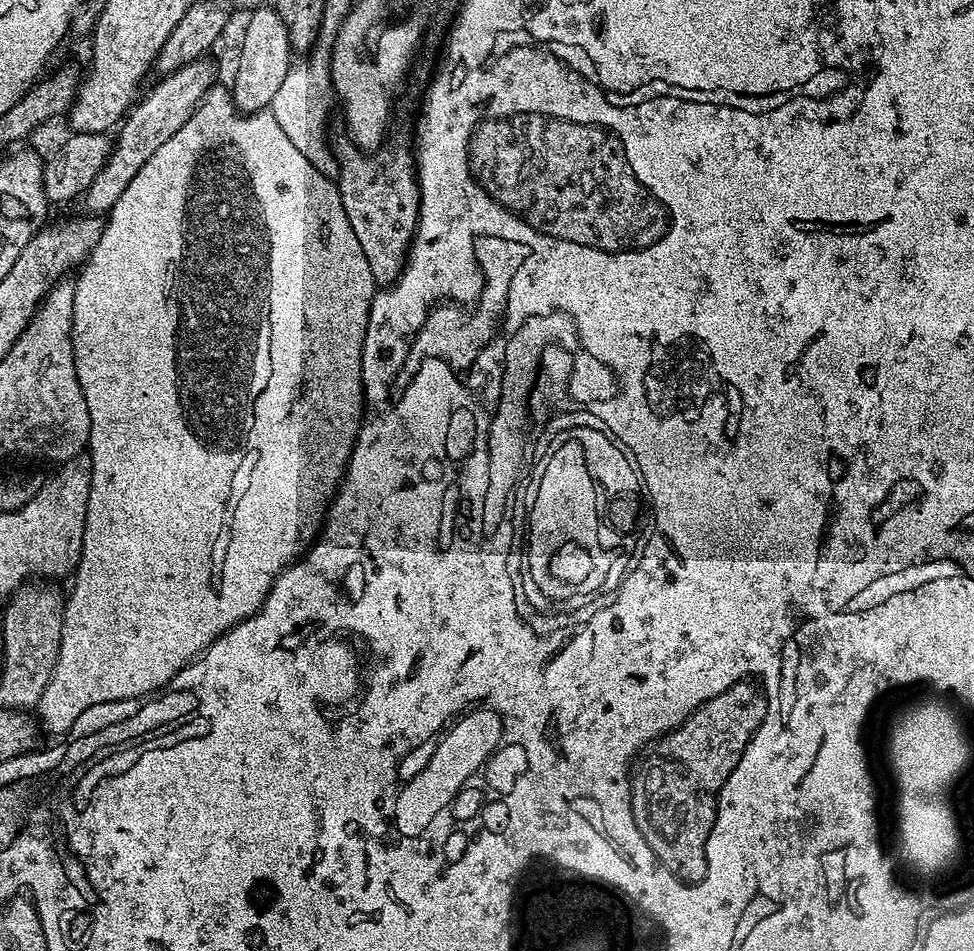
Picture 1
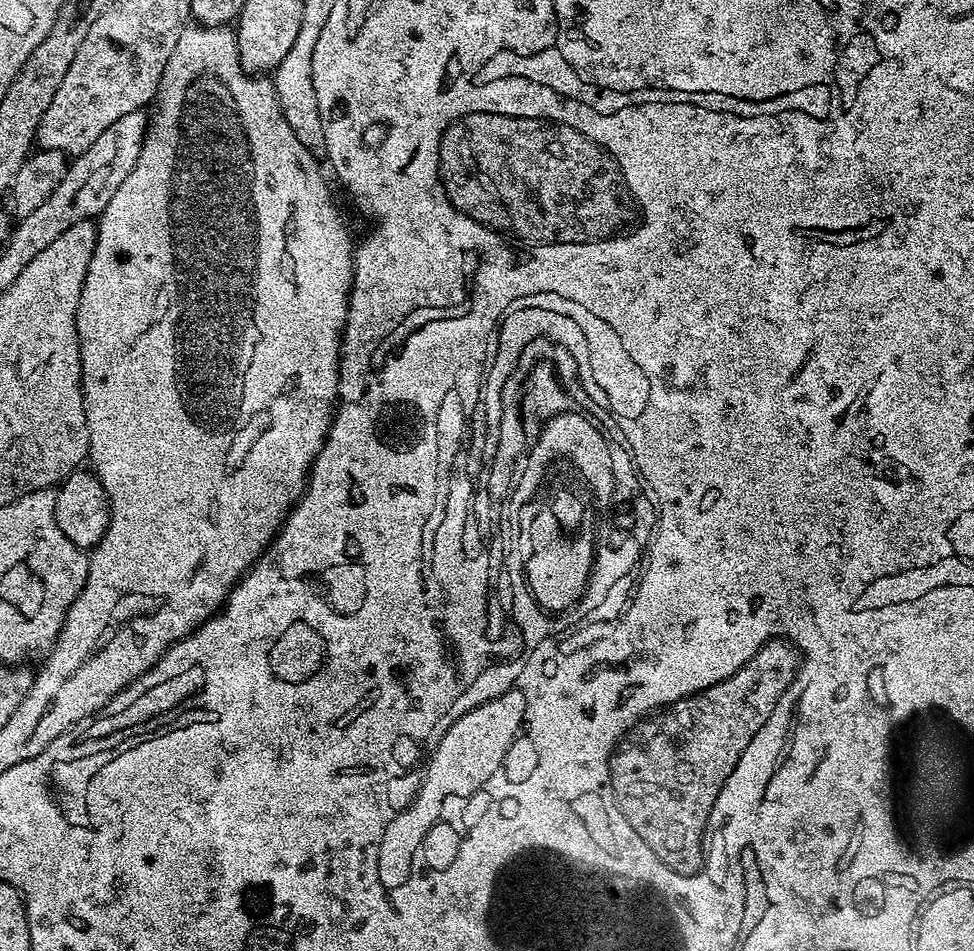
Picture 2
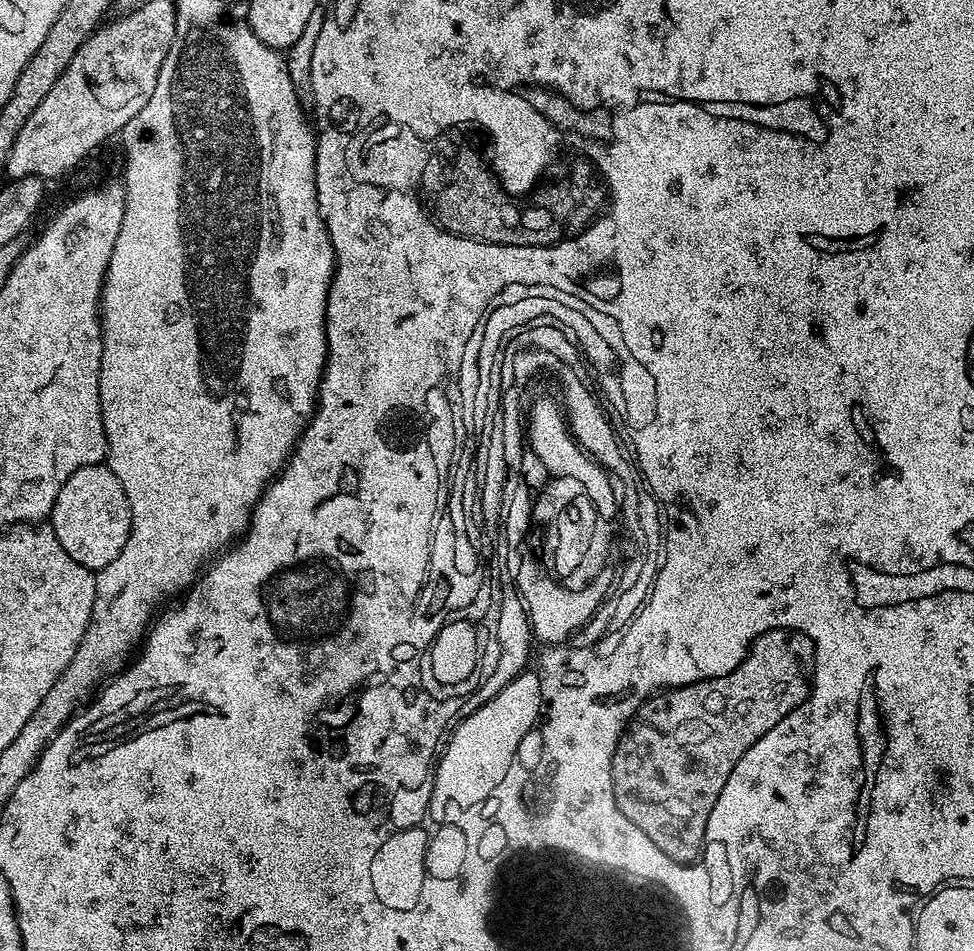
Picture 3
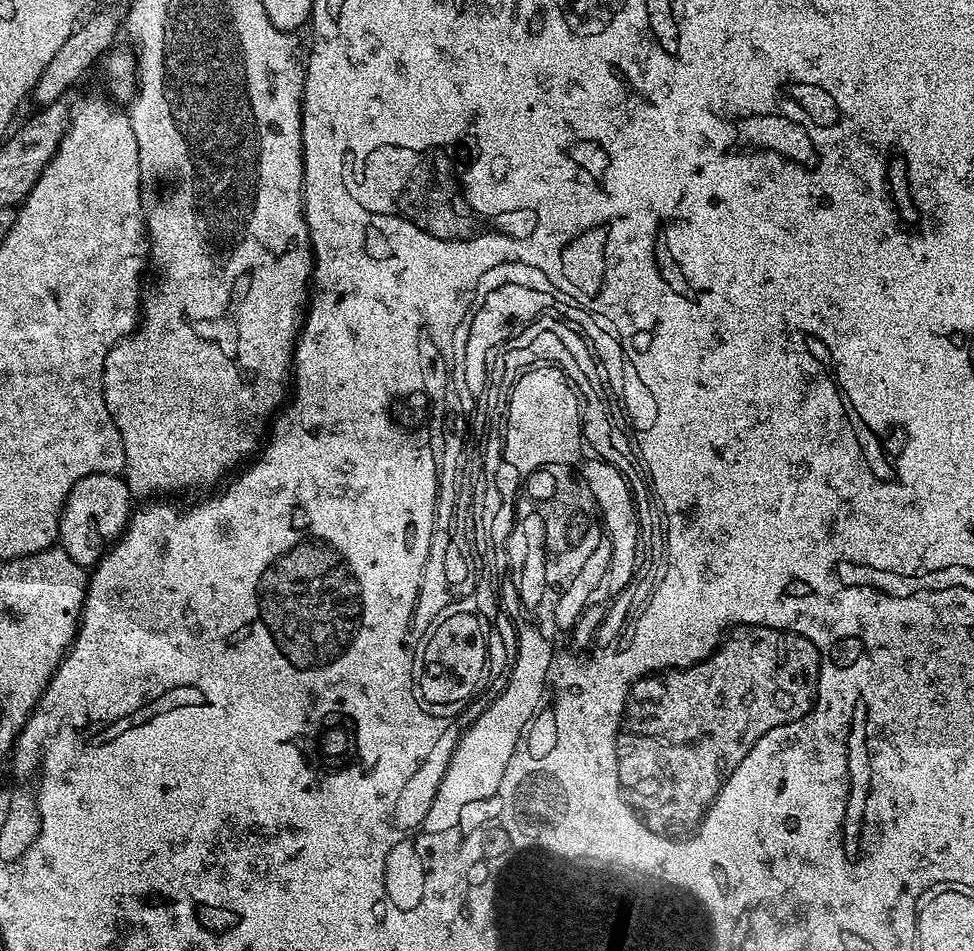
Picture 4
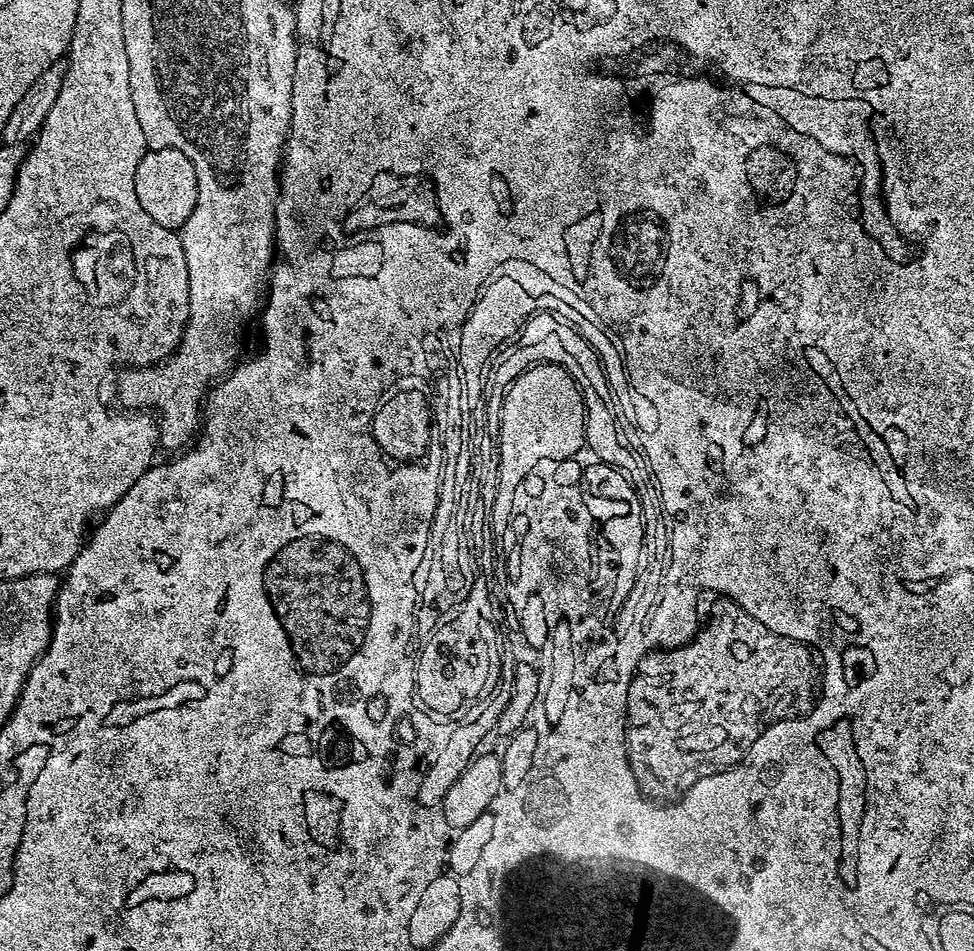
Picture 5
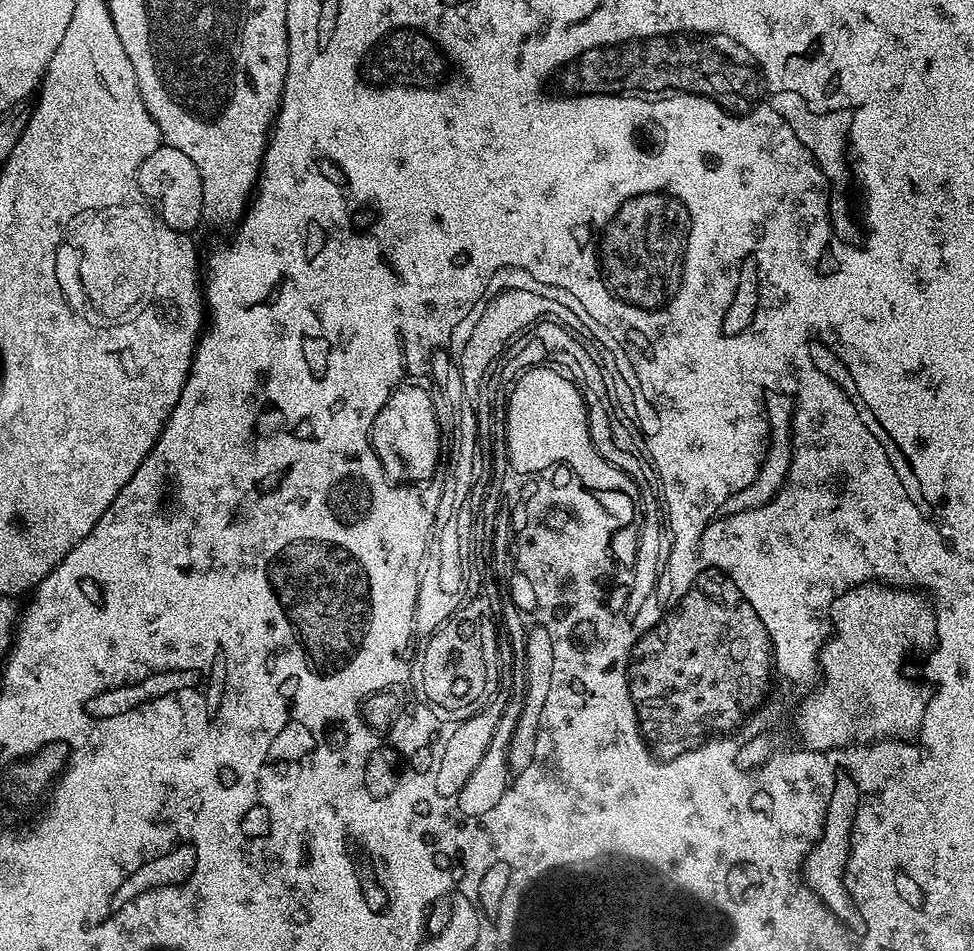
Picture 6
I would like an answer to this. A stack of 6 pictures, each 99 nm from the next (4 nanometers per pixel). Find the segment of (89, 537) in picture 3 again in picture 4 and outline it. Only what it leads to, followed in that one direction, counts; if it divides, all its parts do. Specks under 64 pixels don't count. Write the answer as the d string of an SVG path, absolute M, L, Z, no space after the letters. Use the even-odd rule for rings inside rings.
M92 474L79 479L71 488L60 513L59 547L84 569L95 567L127 527L131 520L132 503L128 483L119 475Z

